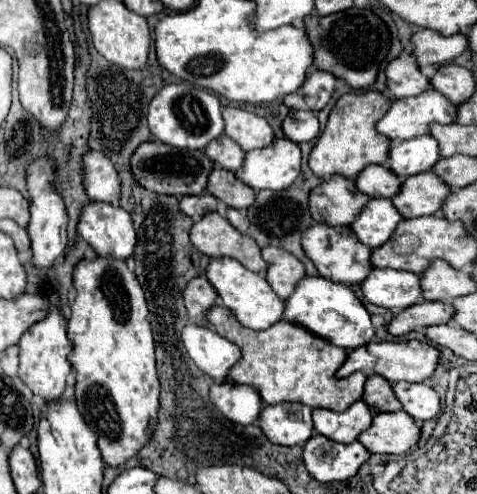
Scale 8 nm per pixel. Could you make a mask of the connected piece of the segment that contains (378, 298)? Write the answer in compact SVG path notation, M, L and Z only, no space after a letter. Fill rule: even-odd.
M371 269L361 283L361 291L369 303L391 311L401 311L421 301L419 277L395 269Z

